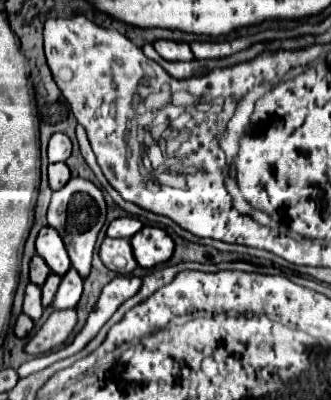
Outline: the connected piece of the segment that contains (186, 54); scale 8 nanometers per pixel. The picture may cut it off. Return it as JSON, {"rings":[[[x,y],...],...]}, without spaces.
{"rings":[[[155,40],[153,48],[165,60],[193,60],[193,52],[187,42],[173,42],[173,40]]]}

